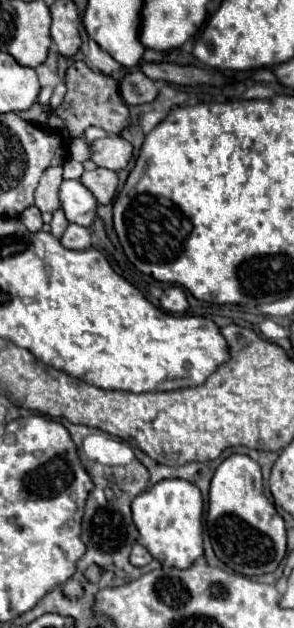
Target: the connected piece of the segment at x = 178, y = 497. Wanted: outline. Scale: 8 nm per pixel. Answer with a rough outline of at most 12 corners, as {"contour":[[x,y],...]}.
{"contour":[[163,479],[131,509],[141,545],[189,569],[203,555],[203,497]]}

